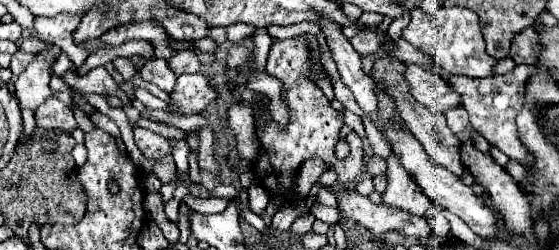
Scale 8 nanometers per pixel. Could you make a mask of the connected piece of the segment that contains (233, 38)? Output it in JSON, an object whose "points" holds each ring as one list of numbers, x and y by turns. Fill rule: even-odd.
{"points":[[236,23,236,25,226,27,226,31,228,31,228,41,234,43,234,45,240,45,248,37,254,37,256,27,254,25,246,25,246,23]]}

